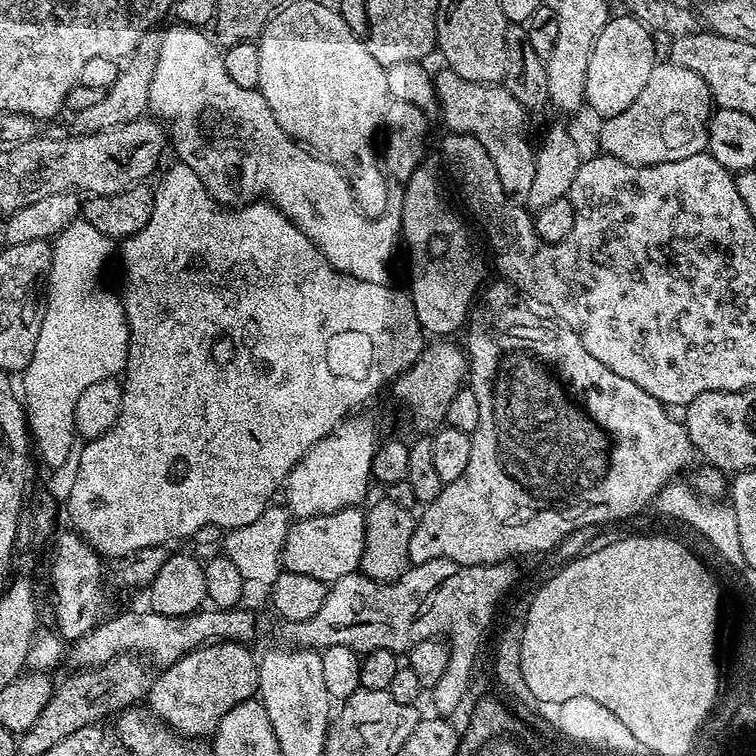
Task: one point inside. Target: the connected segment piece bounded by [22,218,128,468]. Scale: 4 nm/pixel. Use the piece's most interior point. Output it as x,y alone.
84,339

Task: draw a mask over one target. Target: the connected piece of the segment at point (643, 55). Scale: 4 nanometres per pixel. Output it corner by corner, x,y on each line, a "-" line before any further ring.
616,15
606,22
602,34
598,34
598,42
594,42
590,54
590,66
586,66
584,99
587,107
592,107
600,118
617,116
622,114
622,110
629,108
634,103
634,98
642,94
646,81
650,79
650,70
654,70
658,63
655,44
657,41
653,33
633,16

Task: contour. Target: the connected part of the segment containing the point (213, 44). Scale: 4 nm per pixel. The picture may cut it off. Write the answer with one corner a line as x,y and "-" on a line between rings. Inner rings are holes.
179,22
173,23
173,28
160,32
160,45
156,60
152,63
152,76
148,80
148,107
153,117
159,118
170,129
170,144
176,147
175,159
179,163
190,166
194,174
208,178
212,172
212,180
220,184
224,180
224,152
216,148
216,144
200,132
200,115
203,112
217,112
226,123
232,124
228,132
232,137
228,140
228,148
232,151
232,160
238,167
244,168
237,178
236,184
244,198
266,198
267,203
274,205
278,211
306,238
316,244
316,249
342,273
358,278
359,281
384,285
391,281
390,266
396,247
401,247
402,233
402,202
404,201
403,187
396,186
388,193
388,201
384,213
380,216
365,216
356,204
352,187
341,172
340,167
323,160
314,152
309,152
304,145
298,143
282,126
278,126
278,118
274,118
274,110
262,98
259,88
245,90
231,80
226,74
224,53
218,47
217,41
207,31
199,28
189,28

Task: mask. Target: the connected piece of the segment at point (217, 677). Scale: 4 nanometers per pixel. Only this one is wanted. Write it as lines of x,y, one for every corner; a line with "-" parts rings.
229,640
205,644
163,669
153,679
146,697
147,707
156,719
167,724
173,732
189,738
208,738
215,733
218,722
238,702
257,695
260,687
260,666
252,657
251,647

